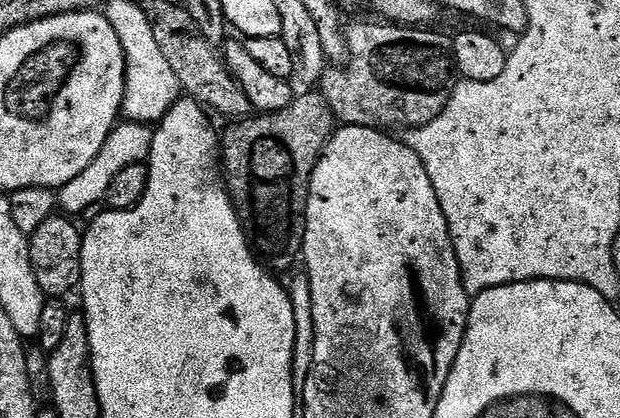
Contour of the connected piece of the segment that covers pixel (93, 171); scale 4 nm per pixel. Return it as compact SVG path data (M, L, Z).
M123 121L115 126L105 145L101 145L101 153L93 157L93 165L89 165L89 169L84 169L82 173L77 173L77 177L73 177L73 181L69 181L58 192L57 199L62 210L71 217L76 217L83 211L84 222L89 225L96 220L107 209L103 198L113 177L117 177L117 173L121 173L125 165L147 163L150 160L152 134L152 128L146 123Z

